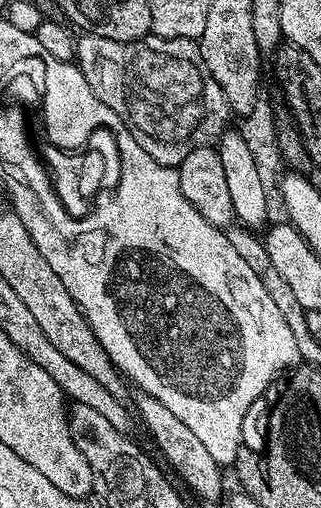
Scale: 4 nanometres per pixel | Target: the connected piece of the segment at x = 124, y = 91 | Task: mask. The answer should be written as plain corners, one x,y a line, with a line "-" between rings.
84,33
78,34
76,40
75,62
83,77
87,77
91,93
95,93
95,97
99,97
107,109
115,109
123,125
127,125
131,137
135,137
135,141
139,141
139,145
147,149
147,153
151,153
159,165
177,168
183,157
191,153
191,149
214,146
230,126
231,112
227,97
223,97
219,81
211,77
207,61
203,61
200,42
192,39
164,39
152,33
130,43

